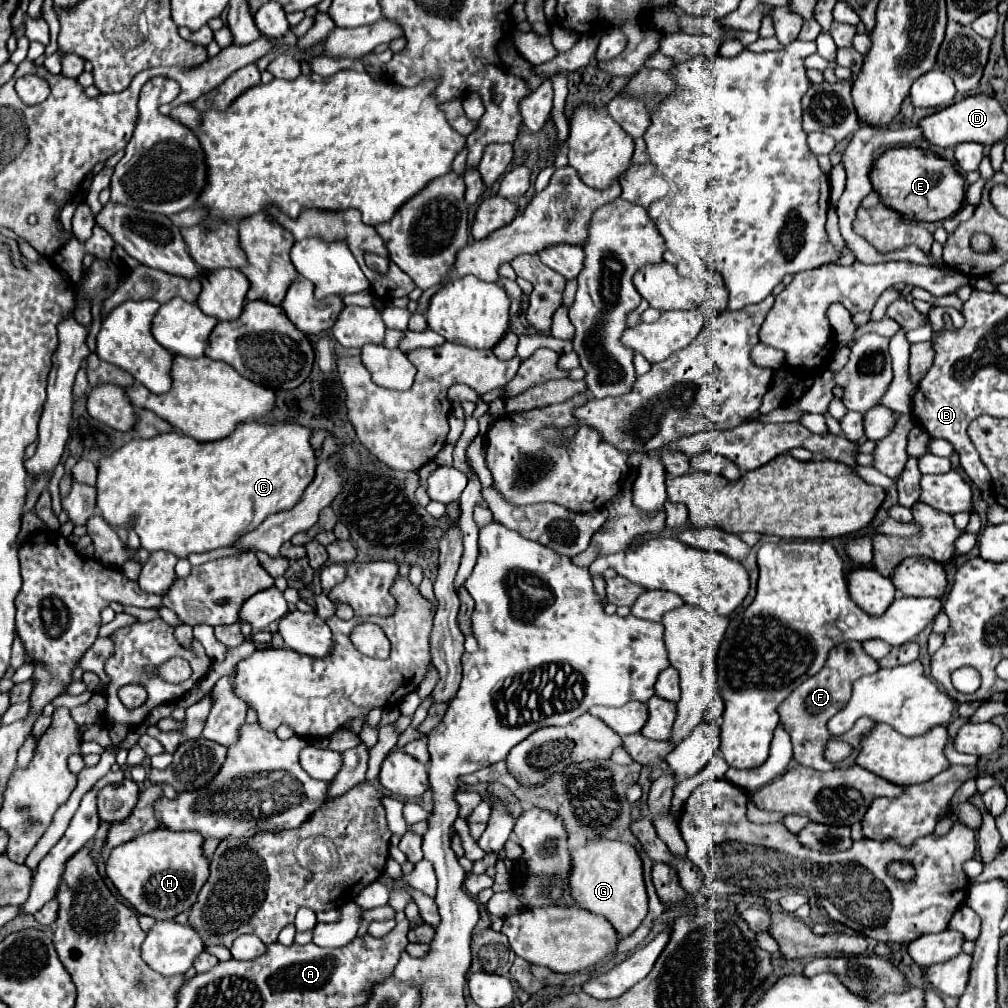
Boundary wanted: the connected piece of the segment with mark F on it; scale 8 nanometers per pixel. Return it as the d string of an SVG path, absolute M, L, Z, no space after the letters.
M843 641L843 645L835 645L835 649L831 649L829 653L829 659L825 663L825 667L809 677L807 681L803 681L781 705L779 705L779 717L781 717L781 723L785 725L785 729L789 731L791 735L791 743L793 743L793 759L805 767L811 767L811 769L817 769L817 771L831 771L831 769L837 768L848 768L851 765L855 765L855 759L861 751L861 739L877 725L873 719L869 717L861 717L847 733L841 735L843 741L851 743L853 745L853 755L845 761L833 765L833 763L827 763L825 757L823 757L823 747L829 739L833 739L833 735L829 733L827 729L827 721L839 713L841 709L845 709L849 697L851 697L851 687L853 683L863 677L863 675L871 675L879 669L879 663L869 657L861 643L859 641Z

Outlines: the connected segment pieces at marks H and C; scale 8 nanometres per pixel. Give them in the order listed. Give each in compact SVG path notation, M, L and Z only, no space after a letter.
M155 829L137 839L131 839L119 847L115 847L107 859L107 875L117 887L117 891L141 913L151 915L157 921L171 921L175 915L187 911L195 901L209 877L209 859L203 855L203 837L195 831L171 831L171 829Z
M257 421L251 423L241 423L229 437L221 439L221 441L211 441L211 443L201 443L195 441L183 433L177 431L169 431L169 433L161 433L153 439L133 439L129 443L125 443L121 449L117 449L115 453L111 453L109 457L103 457L103 461L97 463L97 509L101 511L103 519L111 525L111 527L131 527L139 539L141 539L141 547L147 551L169 551L173 553L177 559L187 559L191 553L205 553L217 547L227 547L233 545L243 533L249 533L253 529L257 529L269 515L279 513L279 511L287 511L293 505L299 503L303 491L307 489L307 485L313 481L315 477L315 453L309 445L309 437L311 431L307 427L301 425L289 425L289 423L275 423L275 425L263 425Z

